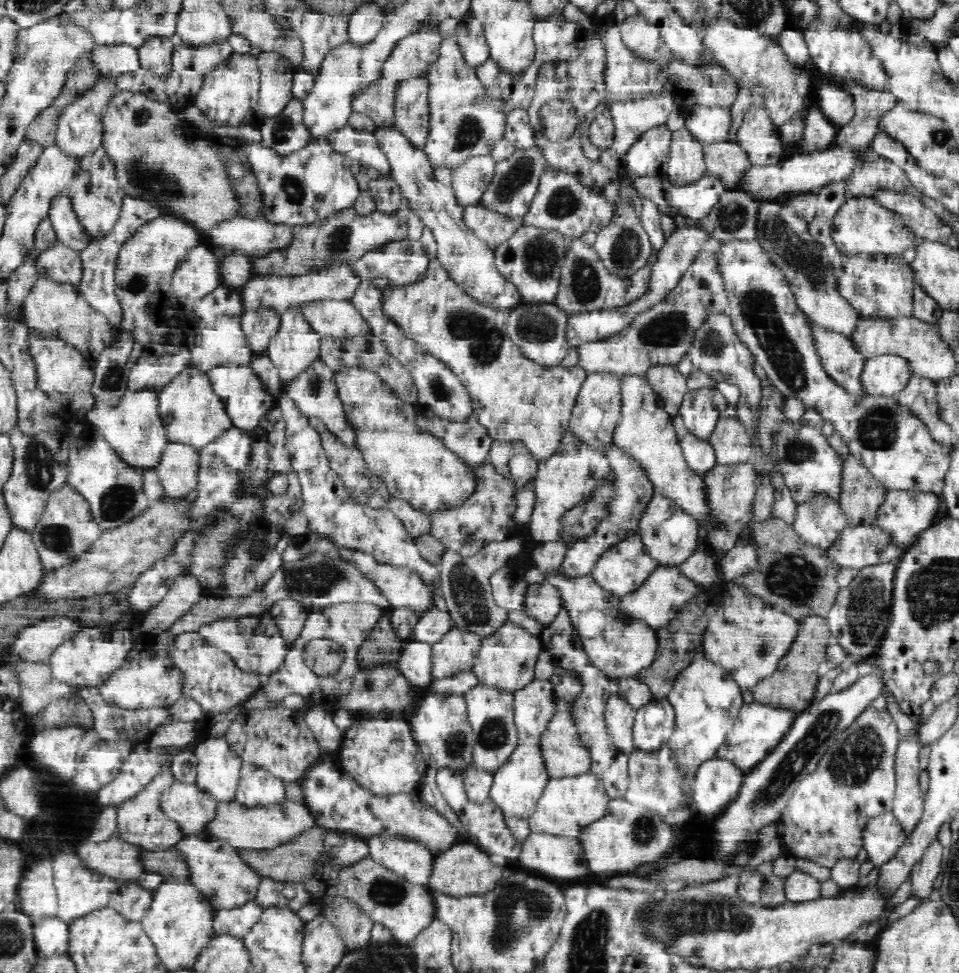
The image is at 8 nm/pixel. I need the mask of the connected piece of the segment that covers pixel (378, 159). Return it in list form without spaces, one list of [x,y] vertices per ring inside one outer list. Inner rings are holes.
[[[346,124],[338,130],[326,133],[325,141],[334,152],[344,156],[349,162],[358,162],[380,171],[385,177],[388,176],[390,168],[387,156],[381,151],[373,134]]]

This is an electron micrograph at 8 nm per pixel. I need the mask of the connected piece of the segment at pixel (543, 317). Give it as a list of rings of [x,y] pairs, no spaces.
[[[524,303],[508,315],[507,328],[510,339],[520,346],[528,358],[544,367],[559,366],[573,345],[568,341],[569,315],[554,303]]]

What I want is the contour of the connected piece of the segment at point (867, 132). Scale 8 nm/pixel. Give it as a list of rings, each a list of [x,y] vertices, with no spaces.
[[[808,65],[807,68],[813,77],[814,87],[821,85],[824,82],[829,82],[837,86],[840,90],[843,90],[846,94],[853,97],[853,104],[856,110],[856,117],[854,120],[844,126],[844,128],[839,128],[835,132],[835,137],[833,138],[833,147],[839,147],[840,149],[848,149],[854,152],[858,150],[867,150],[872,148],[874,138],[877,136],[877,126],[878,119],[882,117],[882,114],[886,114],[888,110],[892,110],[897,104],[897,98],[889,91],[872,91],[868,90],[866,86],[862,85],[858,79],[852,79],[850,77],[842,77],[836,74],[830,73],[820,73],[812,66]]]

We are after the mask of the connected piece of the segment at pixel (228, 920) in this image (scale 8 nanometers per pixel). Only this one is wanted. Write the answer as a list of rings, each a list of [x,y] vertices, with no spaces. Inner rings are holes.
[[[252,900],[242,906],[214,911],[215,935],[227,935],[242,939],[259,922],[264,907]]]

